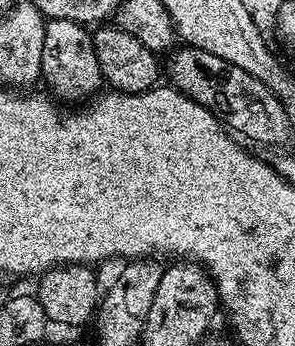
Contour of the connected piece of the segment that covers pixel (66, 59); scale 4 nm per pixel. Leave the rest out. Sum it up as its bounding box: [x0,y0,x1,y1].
[41,19,104,103]

